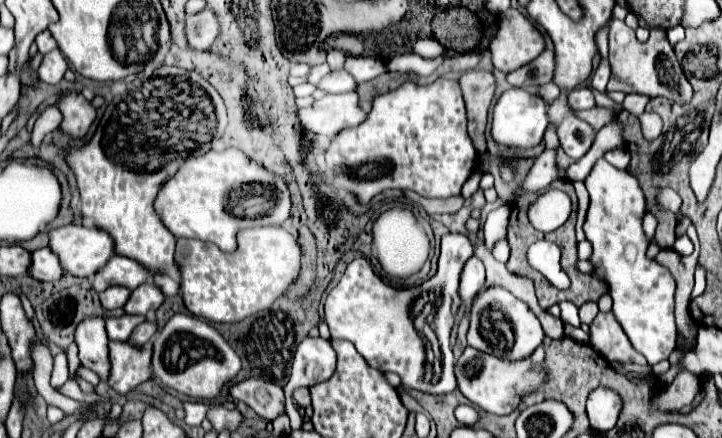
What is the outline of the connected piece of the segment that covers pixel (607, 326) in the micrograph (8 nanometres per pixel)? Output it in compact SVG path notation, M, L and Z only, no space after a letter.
M598 312L592 320L590 346L596 348L596 352L600 352L608 362L634 362L646 366L644 356L634 350L612 312Z

